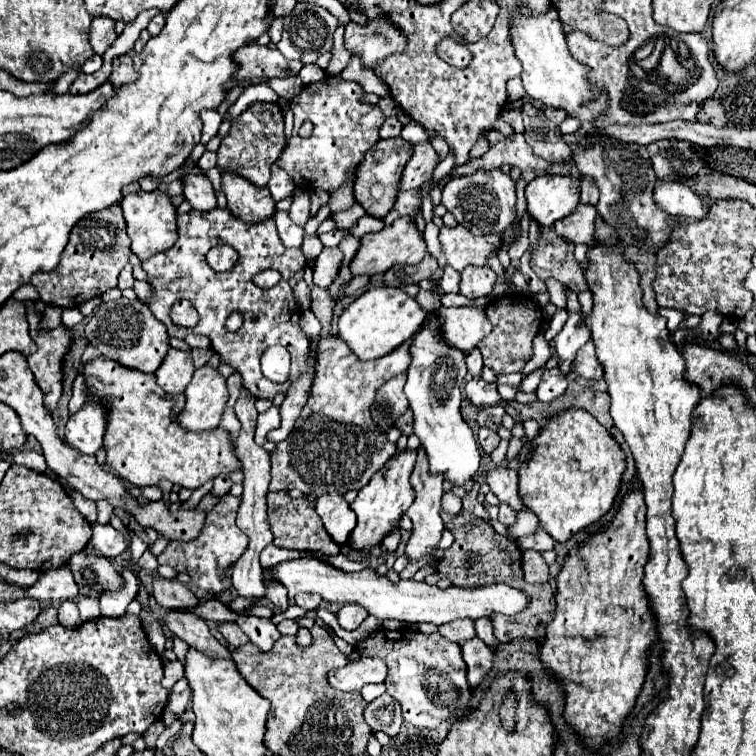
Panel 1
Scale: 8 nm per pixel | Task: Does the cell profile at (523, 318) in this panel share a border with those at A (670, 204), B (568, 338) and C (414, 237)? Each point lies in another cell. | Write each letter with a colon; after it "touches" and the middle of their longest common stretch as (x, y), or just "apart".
A: apart
B: apart
C: apart

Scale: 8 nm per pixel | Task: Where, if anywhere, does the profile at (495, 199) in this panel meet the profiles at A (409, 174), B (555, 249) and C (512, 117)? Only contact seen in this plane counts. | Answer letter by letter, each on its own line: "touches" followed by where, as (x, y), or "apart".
A: apart
B: apart
C: apart

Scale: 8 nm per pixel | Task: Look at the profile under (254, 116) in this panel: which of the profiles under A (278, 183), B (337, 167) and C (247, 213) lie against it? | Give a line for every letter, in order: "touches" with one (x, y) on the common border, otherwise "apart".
A: touches (270, 175)
B: touches (281, 152)
C: touches (244, 177)

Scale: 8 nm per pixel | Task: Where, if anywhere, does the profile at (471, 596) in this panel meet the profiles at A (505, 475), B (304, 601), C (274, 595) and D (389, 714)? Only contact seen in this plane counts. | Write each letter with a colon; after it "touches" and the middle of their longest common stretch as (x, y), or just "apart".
A: apart
B: touches (310, 593)
C: touches (281, 584)
D: apart

